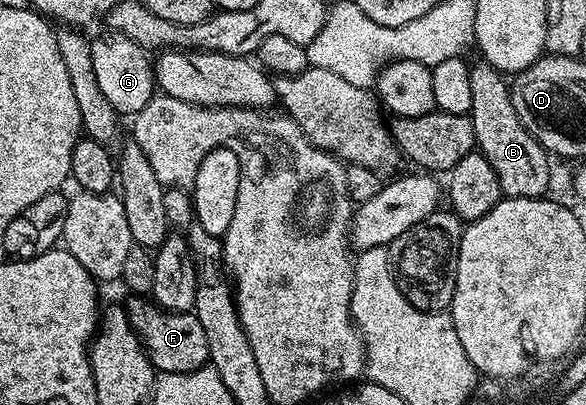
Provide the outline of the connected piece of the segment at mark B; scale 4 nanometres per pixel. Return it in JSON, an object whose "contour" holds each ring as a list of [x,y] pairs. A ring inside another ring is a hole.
{"contour":[[[486,62],[478,63],[472,63],[469,70],[469,87],[473,93],[473,106],[469,115],[473,122],[478,151],[483,153],[483,157],[493,166],[493,170],[497,170],[497,178],[501,182],[504,197],[546,197],[547,187],[551,184],[552,161],[549,154],[537,142],[537,138],[529,134],[521,118],[517,118],[517,110],[511,97],[511,86],[504,73],[498,72],[494,66]]]}

